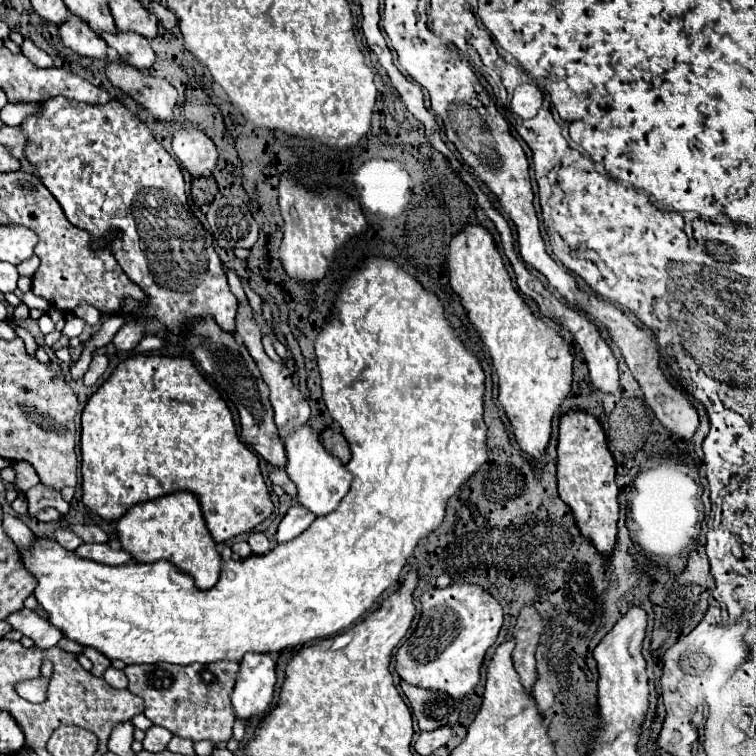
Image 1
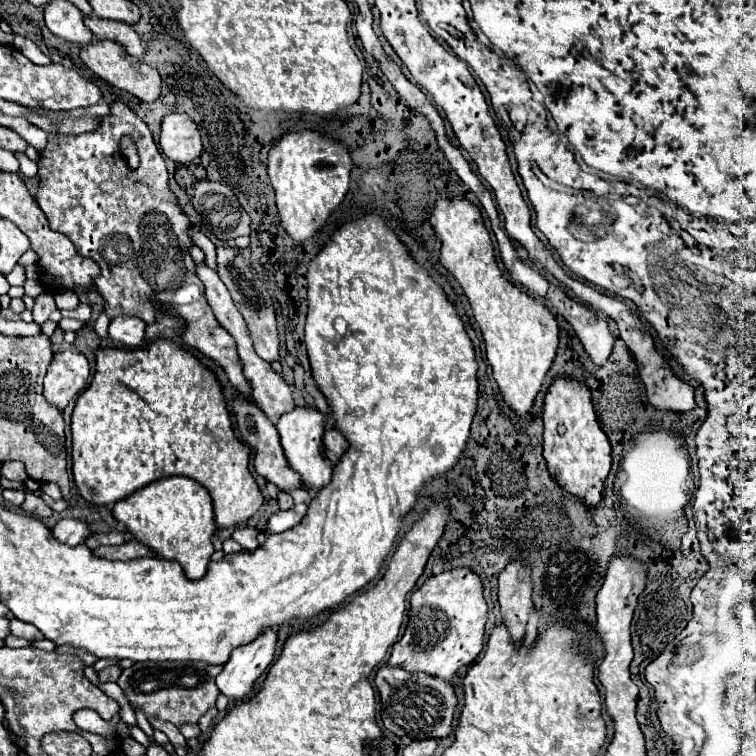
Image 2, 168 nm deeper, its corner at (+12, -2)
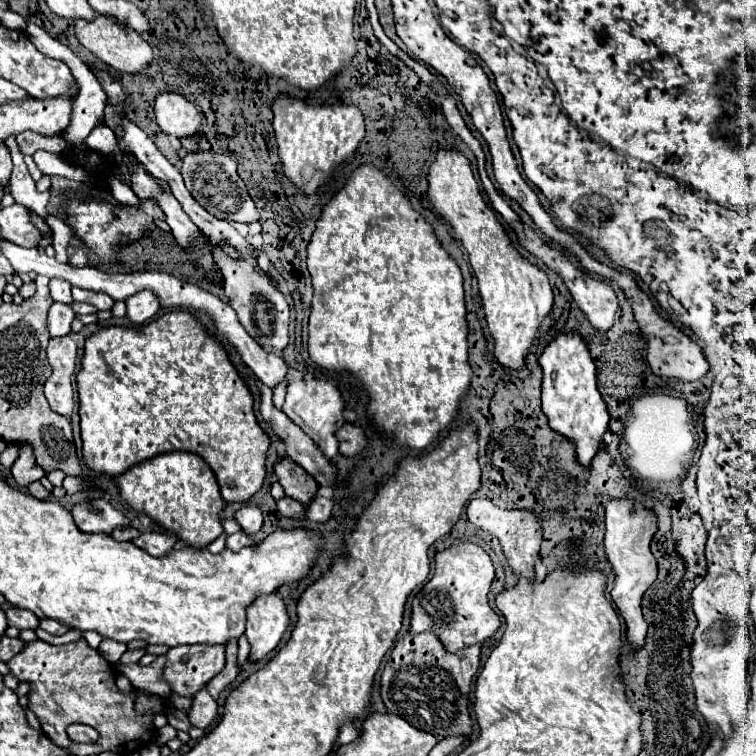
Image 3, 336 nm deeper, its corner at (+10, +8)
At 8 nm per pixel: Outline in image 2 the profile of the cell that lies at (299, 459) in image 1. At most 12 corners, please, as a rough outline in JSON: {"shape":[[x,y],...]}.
{"shape":[[294,407],[276,423],[290,467],[320,491],[332,477],[326,413]]}

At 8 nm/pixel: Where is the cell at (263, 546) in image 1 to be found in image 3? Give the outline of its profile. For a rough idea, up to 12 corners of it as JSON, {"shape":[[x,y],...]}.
{"shape":[[256,505],[236,511],[244,533],[254,535],[262,527],[262,513]]}

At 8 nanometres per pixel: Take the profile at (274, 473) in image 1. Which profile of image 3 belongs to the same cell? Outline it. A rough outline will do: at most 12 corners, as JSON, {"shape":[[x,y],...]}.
{"shape":[[290,497],[278,501],[278,511],[286,517],[302,519],[302,507]]}

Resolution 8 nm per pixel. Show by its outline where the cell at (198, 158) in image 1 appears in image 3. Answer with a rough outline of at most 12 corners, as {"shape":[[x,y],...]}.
{"shape":[[180,93],[158,95],[166,135],[200,135],[200,113]]}

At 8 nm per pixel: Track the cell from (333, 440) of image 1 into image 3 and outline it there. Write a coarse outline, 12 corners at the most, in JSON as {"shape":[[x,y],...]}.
{"shape":[[344,423],[336,431],[340,453],[354,457],[366,447],[362,427]]}

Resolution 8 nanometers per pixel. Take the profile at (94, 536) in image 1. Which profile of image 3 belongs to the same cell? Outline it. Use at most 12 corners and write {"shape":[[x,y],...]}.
{"shape":[[118,527],[110,533],[116,541],[138,537],[134,527]]}

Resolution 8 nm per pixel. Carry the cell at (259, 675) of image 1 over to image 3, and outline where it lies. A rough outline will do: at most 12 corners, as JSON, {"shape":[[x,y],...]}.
{"shape":[[278,593],[248,609],[250,661],[266,657],[288,627]]}

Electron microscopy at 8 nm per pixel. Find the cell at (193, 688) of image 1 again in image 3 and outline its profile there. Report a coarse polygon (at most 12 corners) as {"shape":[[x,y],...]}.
{"shape":[[178,645],[162,679],[194,697],[226,665],[224,647]]}

